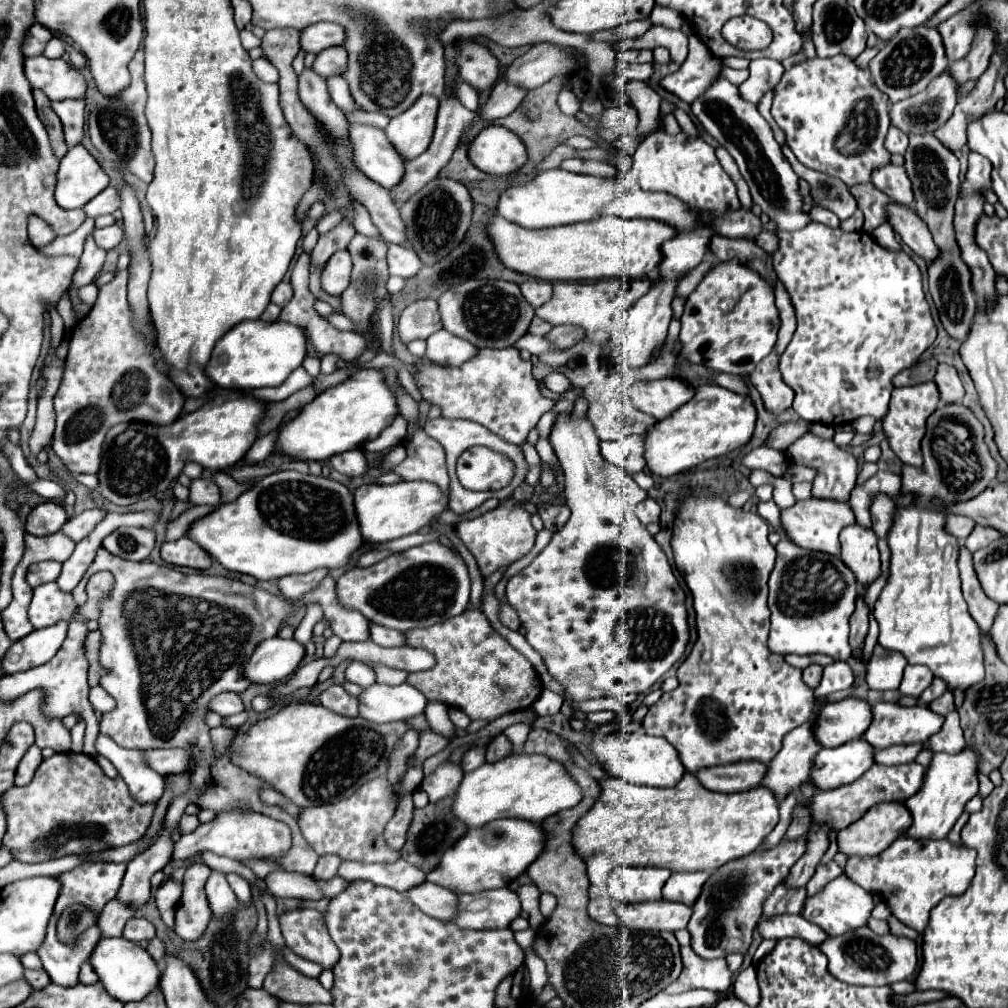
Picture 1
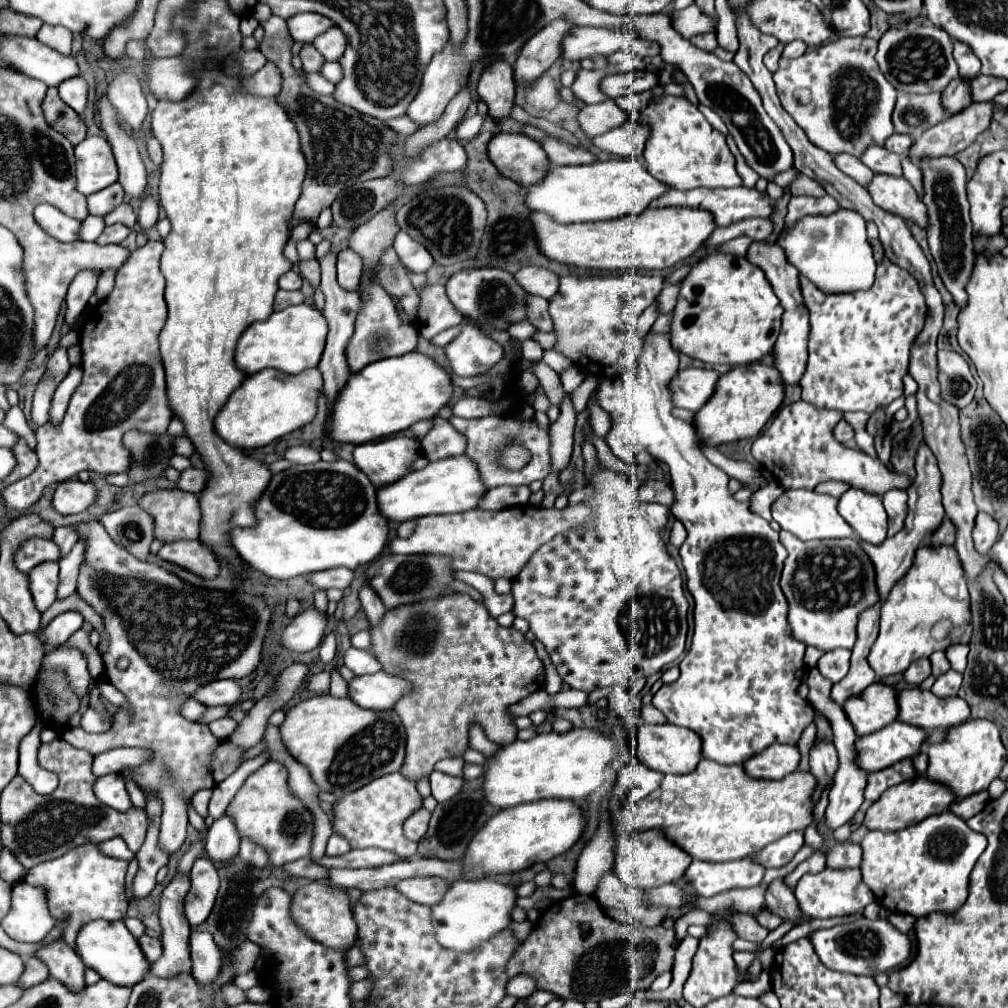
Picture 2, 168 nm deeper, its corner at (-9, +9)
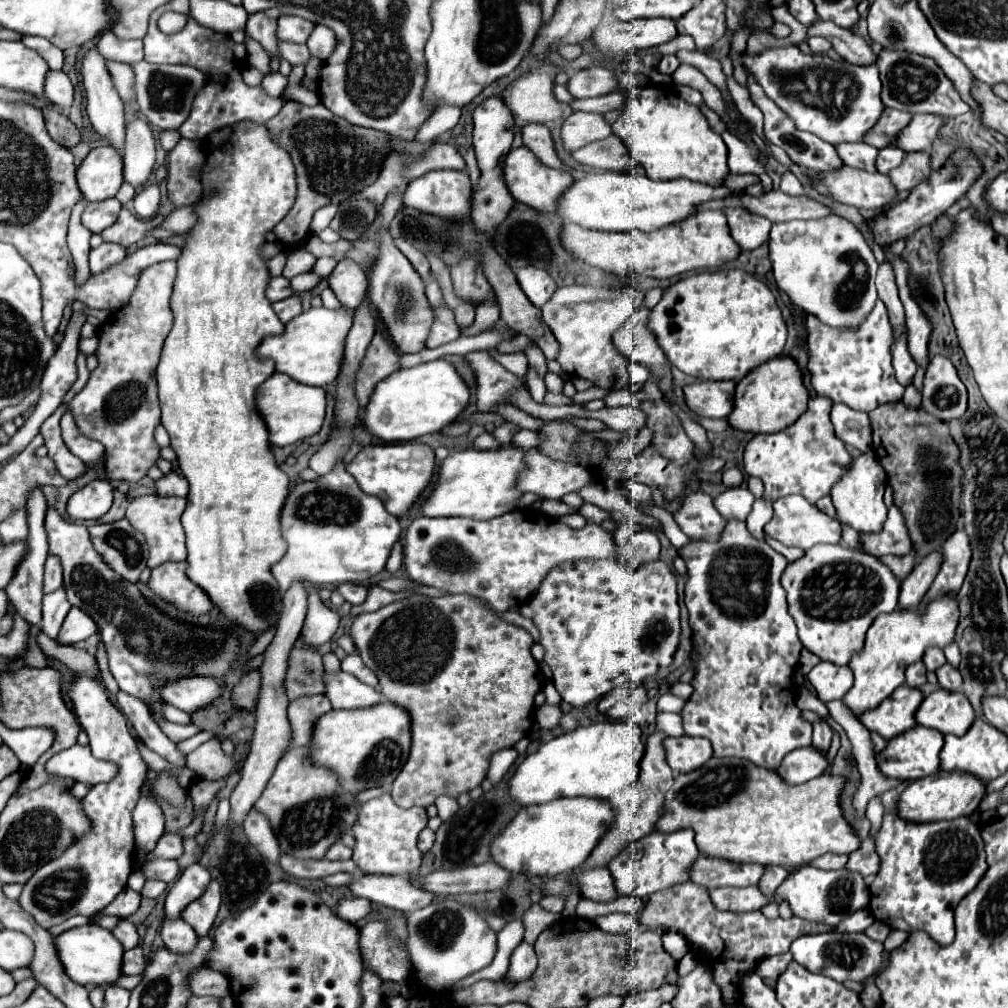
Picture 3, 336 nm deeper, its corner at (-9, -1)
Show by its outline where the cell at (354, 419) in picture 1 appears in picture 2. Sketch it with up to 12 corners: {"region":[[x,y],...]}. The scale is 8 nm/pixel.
{"region":[[424,354],[352,372],[328,438],[364,444],[436,416],[452,382]]}

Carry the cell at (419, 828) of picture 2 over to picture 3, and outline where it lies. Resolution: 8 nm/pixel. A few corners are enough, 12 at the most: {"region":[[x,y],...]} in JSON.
{"region":[[424,828],[418,836],[420,852],[428,852],[434,844],[434,832]]}

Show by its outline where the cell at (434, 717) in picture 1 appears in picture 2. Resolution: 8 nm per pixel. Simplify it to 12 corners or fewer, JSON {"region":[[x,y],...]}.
{"region":[[596,730],[536,734],[486,760],[498,810],[578,802],[614,756]]}

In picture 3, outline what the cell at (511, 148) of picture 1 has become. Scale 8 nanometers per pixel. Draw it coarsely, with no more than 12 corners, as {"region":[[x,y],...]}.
{"region":[[526,146],[504,164],[516,202],[554,212],[570,172],[544,166]]}

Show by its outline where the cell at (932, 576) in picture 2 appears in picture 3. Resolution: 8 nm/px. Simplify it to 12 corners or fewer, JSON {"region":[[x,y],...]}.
{"region":[[954,596],[882,614],[848,666],[842,702],[878,708],[928,646],[954,640]]}

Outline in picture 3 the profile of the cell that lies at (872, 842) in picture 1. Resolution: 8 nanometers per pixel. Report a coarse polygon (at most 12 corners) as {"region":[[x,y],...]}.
{"region":[[974,774],[912,782],[898,814],[912,822],[970,816],[986,798]]}

